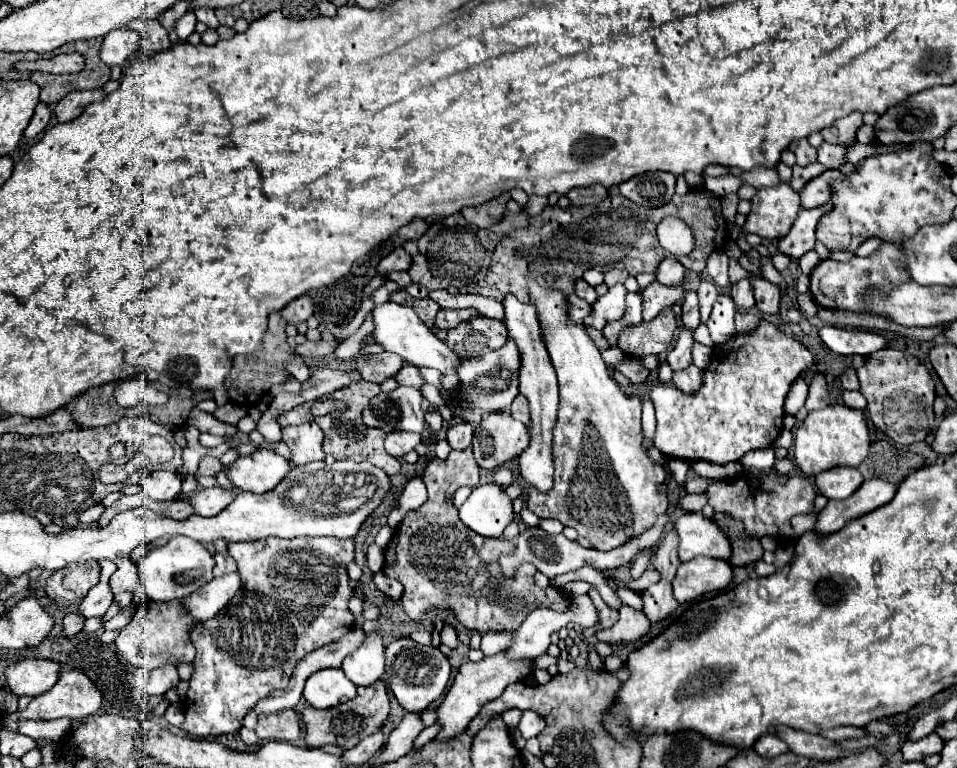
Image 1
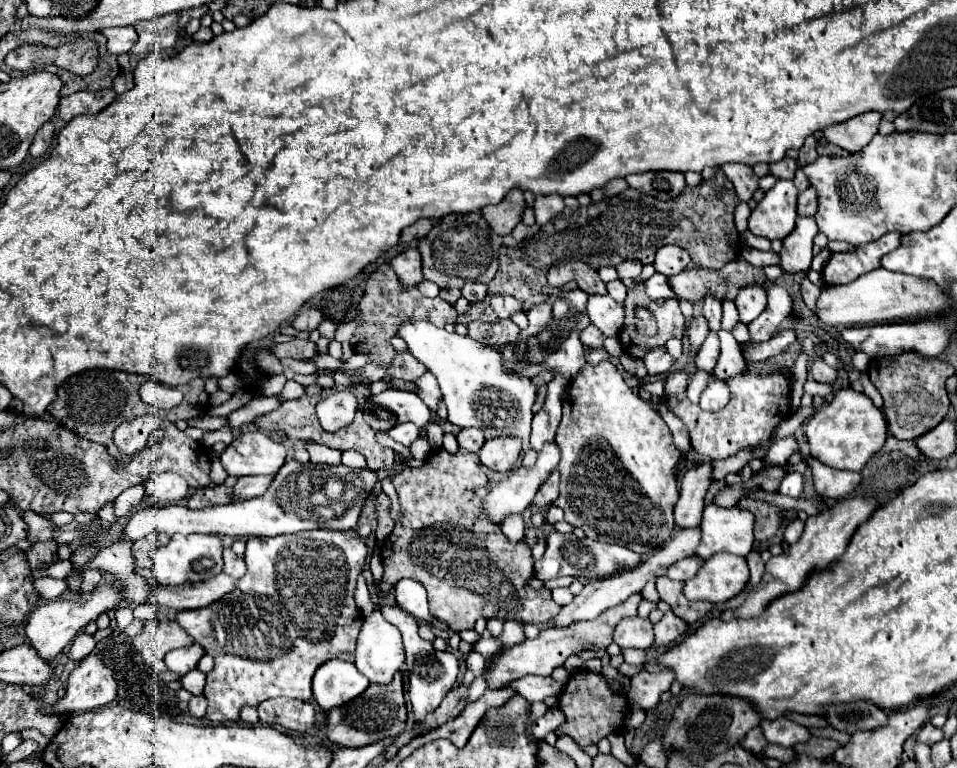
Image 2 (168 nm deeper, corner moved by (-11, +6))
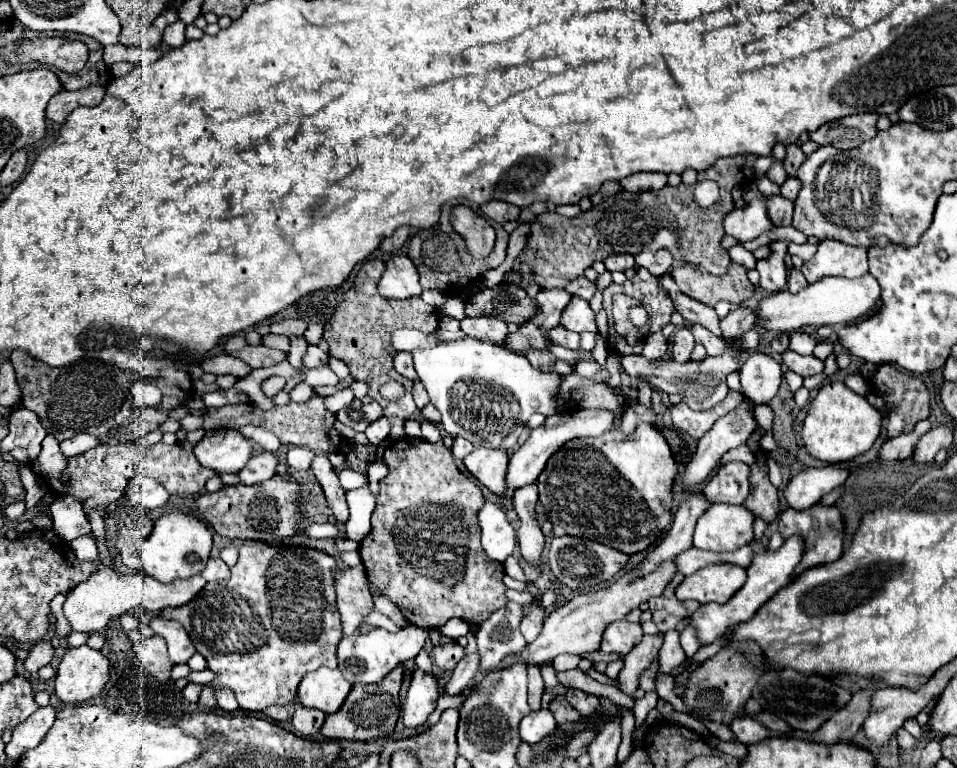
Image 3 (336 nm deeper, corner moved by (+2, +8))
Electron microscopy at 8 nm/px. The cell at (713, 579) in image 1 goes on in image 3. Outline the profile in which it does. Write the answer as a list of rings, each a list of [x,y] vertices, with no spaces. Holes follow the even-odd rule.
[[[716,562],[704,566],[698,572],[686,576],[676,588],[678,600],[698,600],[698,602],[726,602],[746,580],[746,570],[736,564]]]

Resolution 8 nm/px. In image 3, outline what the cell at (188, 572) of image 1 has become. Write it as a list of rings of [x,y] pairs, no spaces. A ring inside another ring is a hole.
[[[170,512],[156,520],[148,538],[138,542],[138,552],[144,573],[162,584],[170,584],[178,578],[190,578],[204,570],[204,564],[212,550],[212,532],[208,526],[192,514]]]

